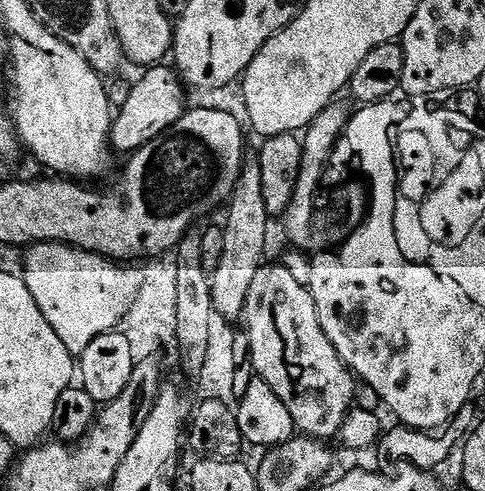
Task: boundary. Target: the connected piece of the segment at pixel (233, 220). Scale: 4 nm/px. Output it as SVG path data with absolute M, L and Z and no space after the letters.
M258 155L244 159L242 176L229 202L229 216L225 223L225 251L218 268L211 274L211 296L214 313L224 321L235 322L244 315L249 289L257 278L257 272L266 263L271 217L262 193L261 168Z

